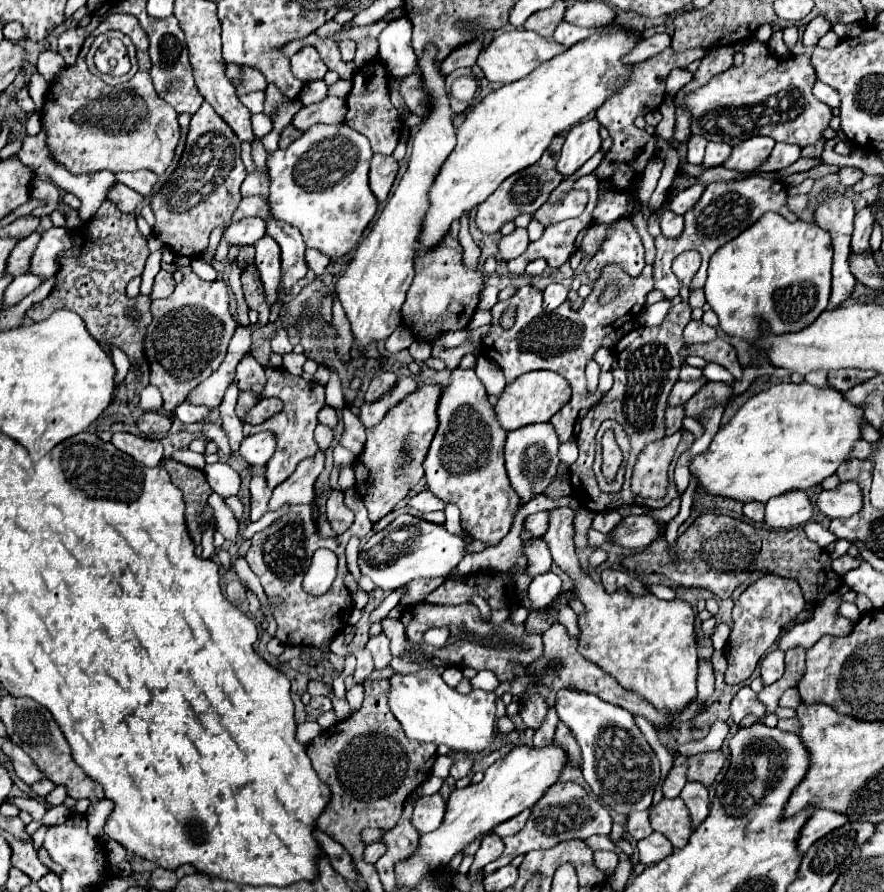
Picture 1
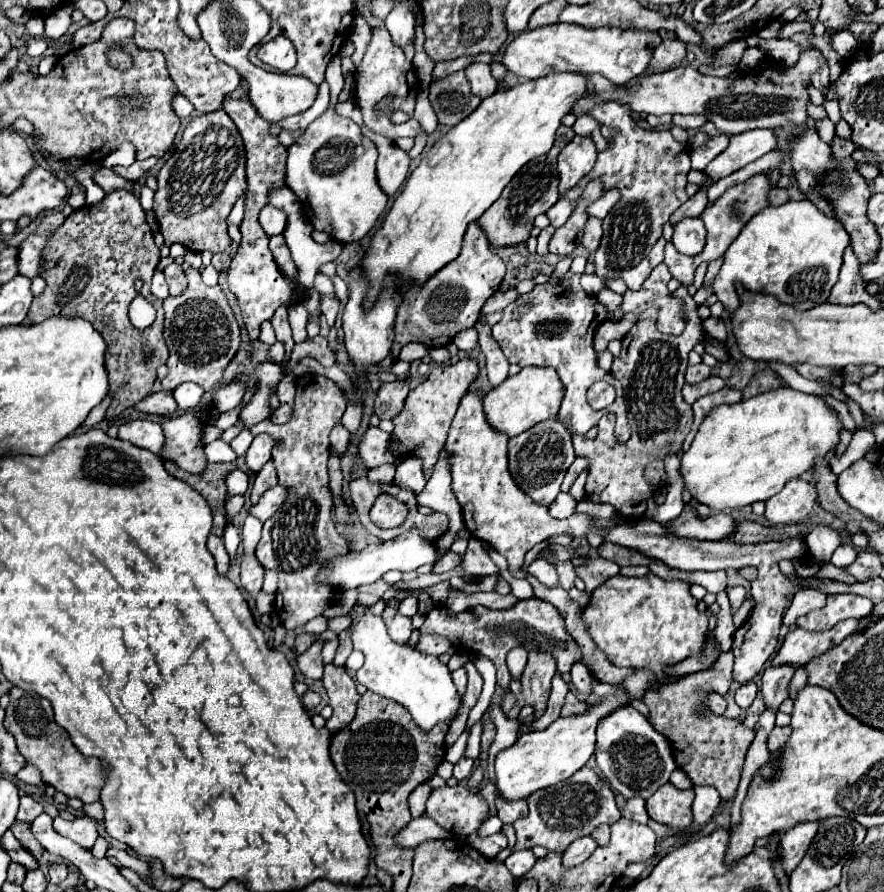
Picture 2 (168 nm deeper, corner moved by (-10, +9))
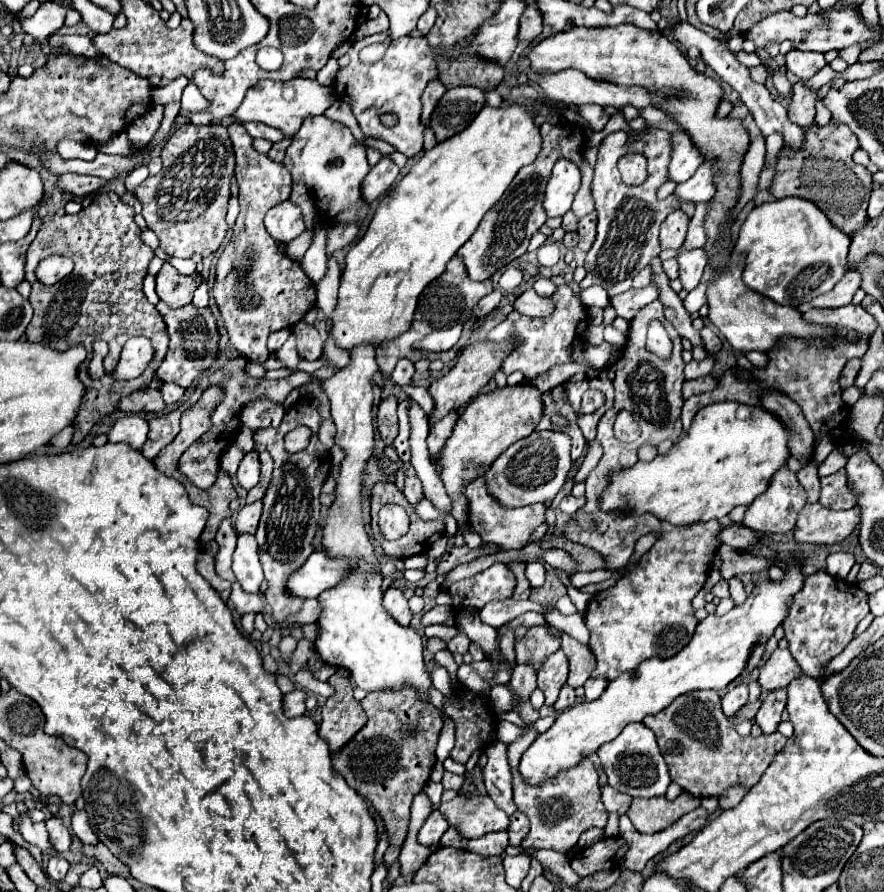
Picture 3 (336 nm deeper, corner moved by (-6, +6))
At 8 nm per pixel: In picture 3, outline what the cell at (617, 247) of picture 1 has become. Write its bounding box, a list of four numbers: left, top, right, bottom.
[580,128,680,296]

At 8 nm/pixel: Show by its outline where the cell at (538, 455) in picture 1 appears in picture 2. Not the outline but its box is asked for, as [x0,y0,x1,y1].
[508,419,576,505]

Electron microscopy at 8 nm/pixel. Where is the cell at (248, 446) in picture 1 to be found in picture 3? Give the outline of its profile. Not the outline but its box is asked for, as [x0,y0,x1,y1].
[236,450,260,490]

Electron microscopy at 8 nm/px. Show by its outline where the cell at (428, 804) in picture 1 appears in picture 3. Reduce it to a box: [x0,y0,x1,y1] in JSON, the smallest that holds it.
[438,794,508,838]

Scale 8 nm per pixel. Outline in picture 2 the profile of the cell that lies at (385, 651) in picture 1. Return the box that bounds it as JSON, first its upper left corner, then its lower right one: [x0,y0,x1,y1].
[382,605,412,641]

